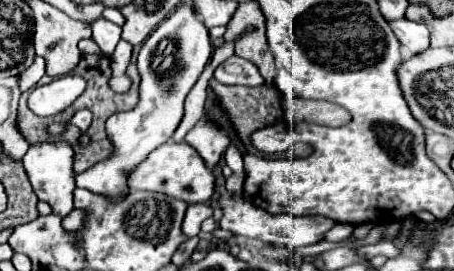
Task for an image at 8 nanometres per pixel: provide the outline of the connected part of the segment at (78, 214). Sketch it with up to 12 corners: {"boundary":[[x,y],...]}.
{"boundary":[[72,211],[64,219],[64,229],[80,235],[84,225],[84,213]]}

